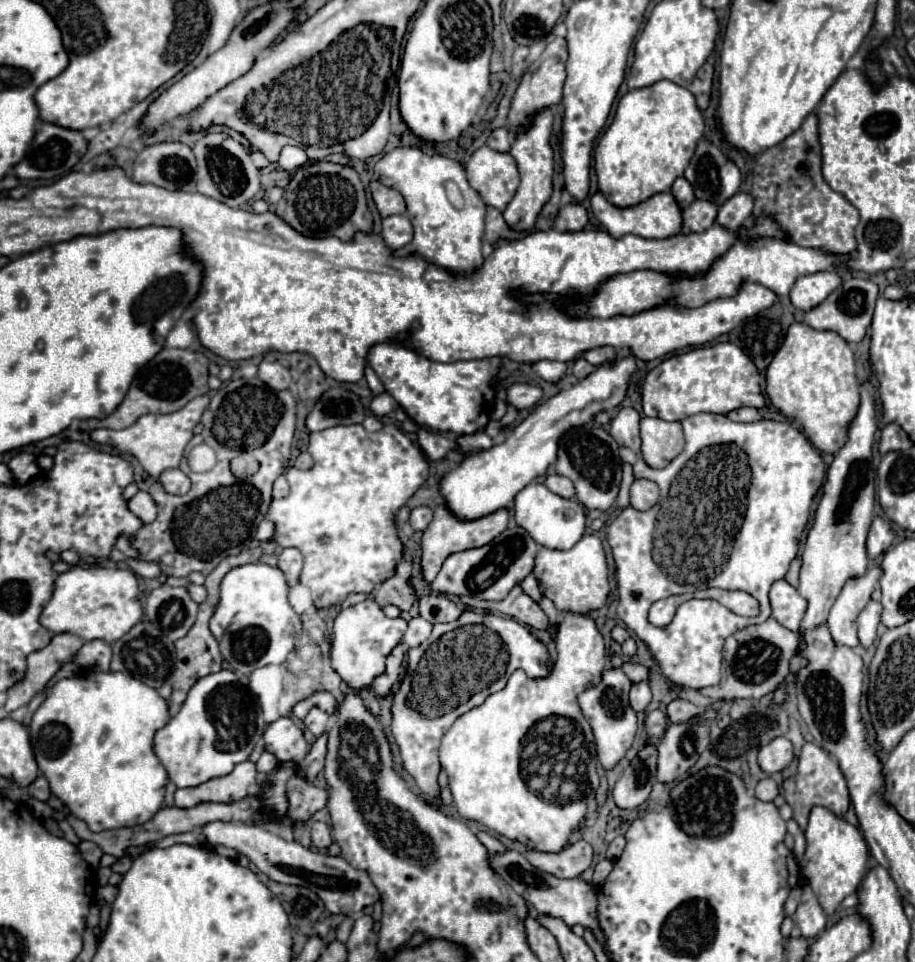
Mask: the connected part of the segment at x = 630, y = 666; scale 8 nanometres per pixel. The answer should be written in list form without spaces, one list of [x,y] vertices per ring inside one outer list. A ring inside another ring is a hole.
[[[625,663],[621,669],[623,669],[623,673],[625,673],[633,683],[647,681],[647,669],[645,669],[643,665],[637,665],[637,663]]]

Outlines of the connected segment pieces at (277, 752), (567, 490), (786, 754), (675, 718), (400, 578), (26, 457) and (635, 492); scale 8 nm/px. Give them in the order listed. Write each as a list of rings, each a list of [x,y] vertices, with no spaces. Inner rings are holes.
[[[281,717],[271,723],[265,731],[265,747],[271,751],[279,761],[293,759],[295,763],[303,761],[309,751],[309,745],[303,737],[303,731],[295,725],[293,719]]]
[[[549,473],[547,479],[545,479],[545,485],[549,491],[565,497],[565,499],[571,499],[575,495],[575,487],[573,487],[573,481],[563,477],[563,475],[557,475],[557,473]]]
[[[777,737],[773,739],[769,745],[761,747],[759,751],[759,767],[765,773],[779,773],[783,769],[787,769],[793,761],[795,753],[793,753],[793,745],[789,739],[785,737]]]
[[[673,699],[667,705],[667,717],[671,723],[681,723],[681,721],[693,721],[699,715],[699,707],[689,703],[687,699]]]
[[[401,561],[395,569],[395,573],[377,589],[375,601],[385,607],[385,605],[397,605],[401,611],[409,611],[411,605],[417,601],[415,589],[411,587],[411,563]]]
[[[17,453],[7,467],[13,473],[13,481],[17,487],[25,485],[27,481],[31,481],[37,473],[39,473],[39,465],[37,465],[37,457],[31,453]]]
[[[637,479],[631,485],[631,507],[637,511],[651,509],[659,499],[659,487],[653,481]]]

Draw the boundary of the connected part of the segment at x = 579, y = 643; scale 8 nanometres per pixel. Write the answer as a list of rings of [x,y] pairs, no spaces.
[[[565,613],[555,641],[557,661],[547,677],[529,679],[525,671],[517,669],[509,677],[505,689],[489,695],[483,705],[469,709],[453,723],[439,749],[441,767],[449,775],[449,789],[463,819],[477,821],[521,845],[553,853],[561,851],[583,823],[589,801],[595,797],[591,783],[599,783],[595,739],[581,713],[577,695],[591,687],[593,679],[601,677],[605,667],[605,643],[589,617]]]

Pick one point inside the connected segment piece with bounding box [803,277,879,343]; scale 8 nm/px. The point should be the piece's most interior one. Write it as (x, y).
(848, 310)

